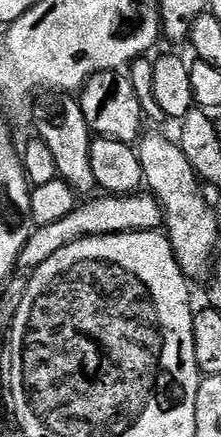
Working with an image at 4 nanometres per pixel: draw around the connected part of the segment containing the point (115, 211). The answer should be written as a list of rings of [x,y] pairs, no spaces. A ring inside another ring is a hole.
[[[139,191],[125,195],[98,195],[91,201],[75,204],[74,209],[64,219],[56,219],[56,223],[37,226],[27,236],[18,255],[17,268],[22,271],[33,271],[40,263],[52,259],[60,247],[68,247],[68,243],[76,243],[85,237],[100,235],[120,235],[121,233],[148,233],[157,230],[163,224],[162,209],[149,192]]]

